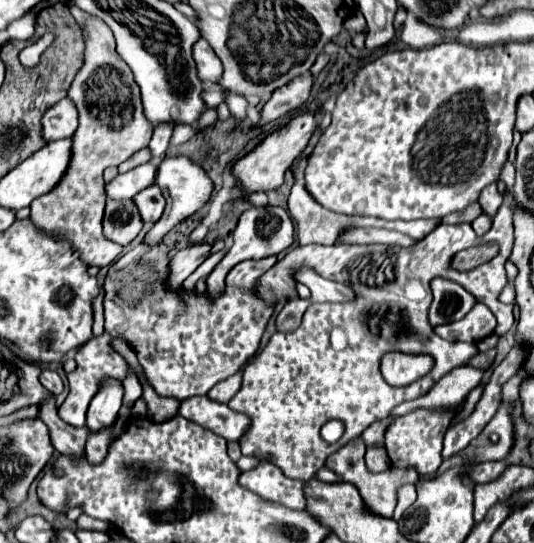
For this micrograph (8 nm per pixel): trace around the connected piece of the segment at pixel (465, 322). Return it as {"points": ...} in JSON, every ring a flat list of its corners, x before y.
{"points":[[476,303,474,309,460,321,438,326,434,329,444,339,462,339,462,341,478,341,494,333,496,317,484,303]]}

